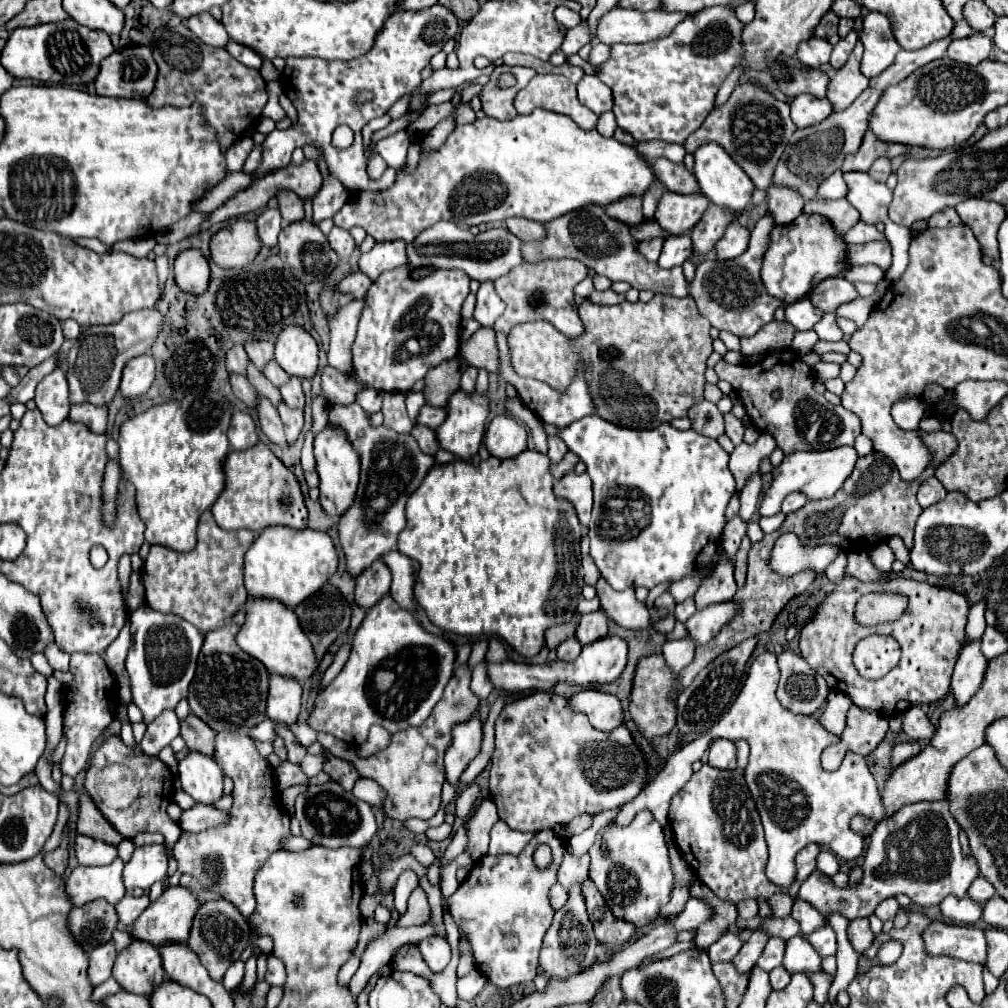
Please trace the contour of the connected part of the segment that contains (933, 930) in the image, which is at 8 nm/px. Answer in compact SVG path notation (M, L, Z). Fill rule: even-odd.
M932 922L924 930L924 944L930 954L946 954L980 964L986 962L986 936L984 930L978 926L954 926L944 922Z

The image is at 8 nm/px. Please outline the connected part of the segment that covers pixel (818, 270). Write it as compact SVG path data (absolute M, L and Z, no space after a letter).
M800 214L792 224L784 224L784 228L772 228L760 278L770 296L776 296L782 302L794 302L808 296L820 280L838 276L842 270L840 256L844 256L844 252L846 246L842 236L832 232L832 226L826 218Z

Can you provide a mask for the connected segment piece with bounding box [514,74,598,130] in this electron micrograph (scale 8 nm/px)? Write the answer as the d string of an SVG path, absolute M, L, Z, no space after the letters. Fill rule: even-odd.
M538 74L532 84L518 92L514 106L518 114L530 114L534 108L566 114L584 130L594 130L598 122L598 116L578 102L576 84L572 84L566 76Z

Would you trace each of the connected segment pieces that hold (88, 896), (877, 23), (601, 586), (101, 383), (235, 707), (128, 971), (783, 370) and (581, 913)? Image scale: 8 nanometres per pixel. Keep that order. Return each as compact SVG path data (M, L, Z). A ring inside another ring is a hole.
M120 858L108 866L76 866L66 880L68 900L72 900L74 906L82 906L96 898L116 904L124 896L122 868L124 864Z
M868 12L862 18L858 38L864 46L860 70L866 78L878 76L892 64L894 56L900 52L900 46L896 44L896 38L892 34L892 26L882 12Z
M600 578L596 584L596 592L606 616L612 618L618 626L628 630L648 630L650 610L646 602L636 600L634 588L616 592L604 578Z
M144 308L126 314L118 324L108 324L108 326L90 326L84 330L78 338L78 352L76 356L66 358L68 368L66 368L66 380L70 386L70 404L102 404L108 406L112 398L118 392L120 386L120 374L124 364L148 352L152 344L156 342L156 336L160 334L160 328L164 326L164 314L156 308Z
M228 622L212 632L206 632L198 656L196 676L188 688L188 704L192 712L216 732L232 730L250 734L250 730L266 718L268 672L264 664L238 648L234 636L240 626Z
M132 940L130 946L126 946L116 956L112 976L128 992L134 994L152 992L164 980L158 950L144 940Z
M792 350L770 352L762 362L750 366L732 366L720 360L714 370L720 380L734 386L754 426L772 434L784 454L798 450L830 450L854 444L854 438L860 434L860 418L844 406L832 406L822 394L816 394L812 388L814 372ZM772 392L780 392L780 398L776 400Z
M574 886L570 890L566 906L556 910L552 928L544 936L544 944L540 950L540 968L552 980L566 980L576 972L586 972L600 958L606 958L606 950L596 942L592 924L588 922L586 916L586 906L580 894L580 886Z

